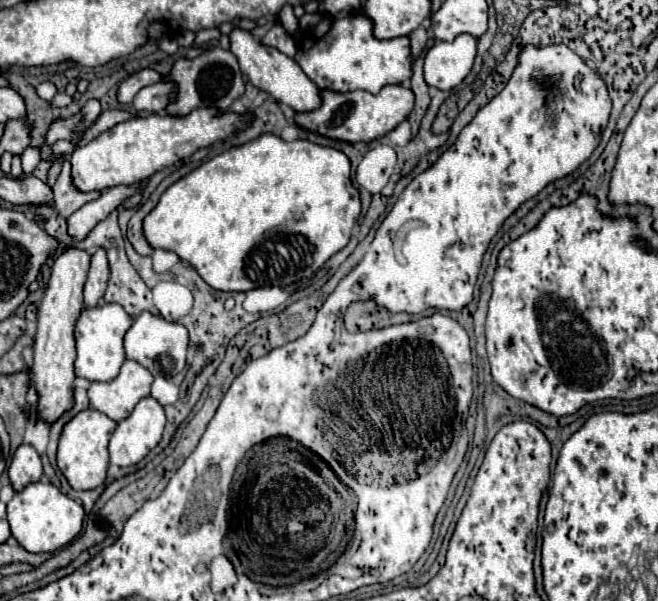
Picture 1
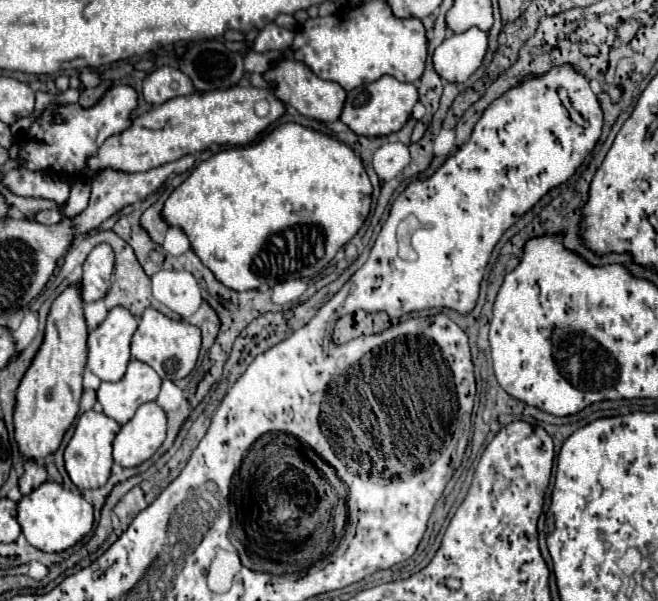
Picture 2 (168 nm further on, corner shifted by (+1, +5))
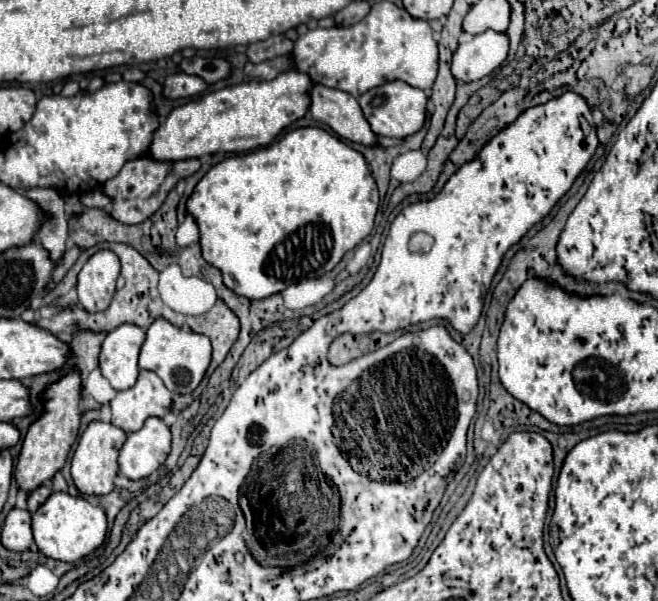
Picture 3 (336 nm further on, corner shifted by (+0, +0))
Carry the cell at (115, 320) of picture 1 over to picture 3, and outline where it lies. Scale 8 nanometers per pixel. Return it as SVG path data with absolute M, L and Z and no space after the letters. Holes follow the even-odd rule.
M121 324L107 332L101 354L99 368L115 390L127 390L135 384L139 368L139 348L145 340L145 330L133 324Z

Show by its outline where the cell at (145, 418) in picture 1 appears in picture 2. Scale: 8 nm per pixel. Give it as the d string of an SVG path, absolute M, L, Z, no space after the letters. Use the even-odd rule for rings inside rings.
M144 403L116 435L114 461L122 467L138 467L160 449L164 437L166 413L158 403Z

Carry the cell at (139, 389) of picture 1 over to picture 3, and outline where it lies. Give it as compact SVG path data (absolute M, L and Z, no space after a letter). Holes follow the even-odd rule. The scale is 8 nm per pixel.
M141 370L135 386L117 392L109 406L113 412L111 424L129 434L139 430L149 416L163 418L171 410L171 392L155 372Z

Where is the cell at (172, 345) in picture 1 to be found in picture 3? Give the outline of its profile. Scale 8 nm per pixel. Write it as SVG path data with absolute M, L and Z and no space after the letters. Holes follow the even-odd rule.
M157 318L147 328L147 336L139 354L139 368L155 372L171 392L189 394L203 380L203 374L209 368L209 358L211 358L211 342L207 336L177 328L167 320Z

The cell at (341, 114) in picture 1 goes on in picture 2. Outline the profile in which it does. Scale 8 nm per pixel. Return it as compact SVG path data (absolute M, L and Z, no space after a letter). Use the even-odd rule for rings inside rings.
M384 75L378 81L356 87L348 93L348 99L346 99L344 111L340 115L340 121L344 121L358 135L366 135L366 137L390 135L390 133L400 131L406 125L416 101L418 101L416 85L402 83L396 77Z

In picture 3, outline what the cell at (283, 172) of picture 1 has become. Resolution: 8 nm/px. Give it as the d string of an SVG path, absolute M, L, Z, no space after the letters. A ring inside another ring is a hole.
M297 128L267 148L215 164L197 182L185 208L199 226L205 262L221 270L229 290L259 300L301 280L321 278L331 272L343 254L353 250L373 230L379 194L361 152L321 128Z

